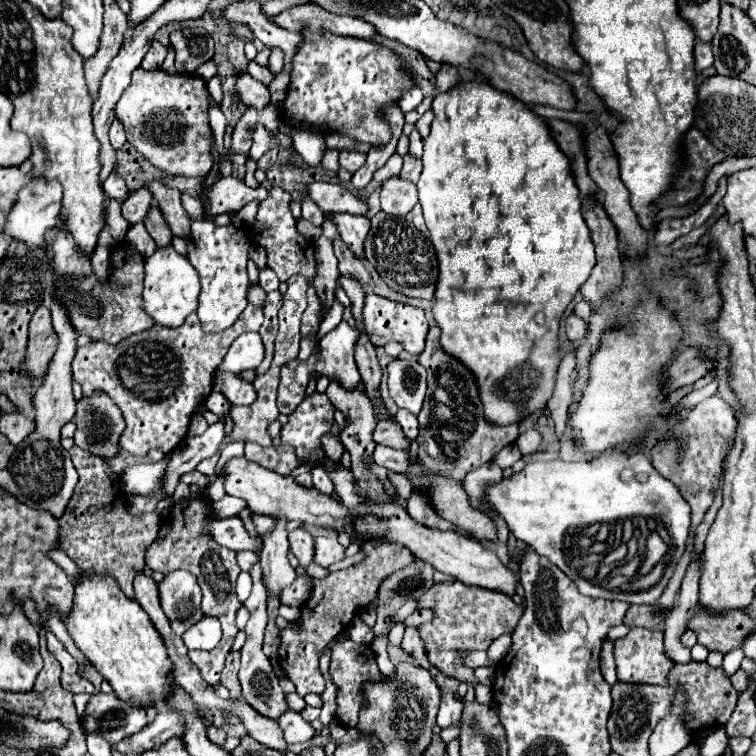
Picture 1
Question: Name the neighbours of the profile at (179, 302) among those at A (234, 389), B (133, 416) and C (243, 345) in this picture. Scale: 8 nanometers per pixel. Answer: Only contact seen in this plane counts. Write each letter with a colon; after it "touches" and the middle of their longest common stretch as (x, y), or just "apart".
A: apart
B: touches (176, 326)
C: apart

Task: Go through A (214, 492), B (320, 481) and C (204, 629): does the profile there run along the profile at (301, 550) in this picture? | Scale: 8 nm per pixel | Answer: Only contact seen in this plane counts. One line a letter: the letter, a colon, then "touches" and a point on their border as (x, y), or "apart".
A: apart
B: apart
C: apart

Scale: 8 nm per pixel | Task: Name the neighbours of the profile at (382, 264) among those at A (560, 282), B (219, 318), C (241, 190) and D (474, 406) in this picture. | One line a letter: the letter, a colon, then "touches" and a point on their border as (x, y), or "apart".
A: touches (432, 247)
B: apart
C: apart
D: apart

